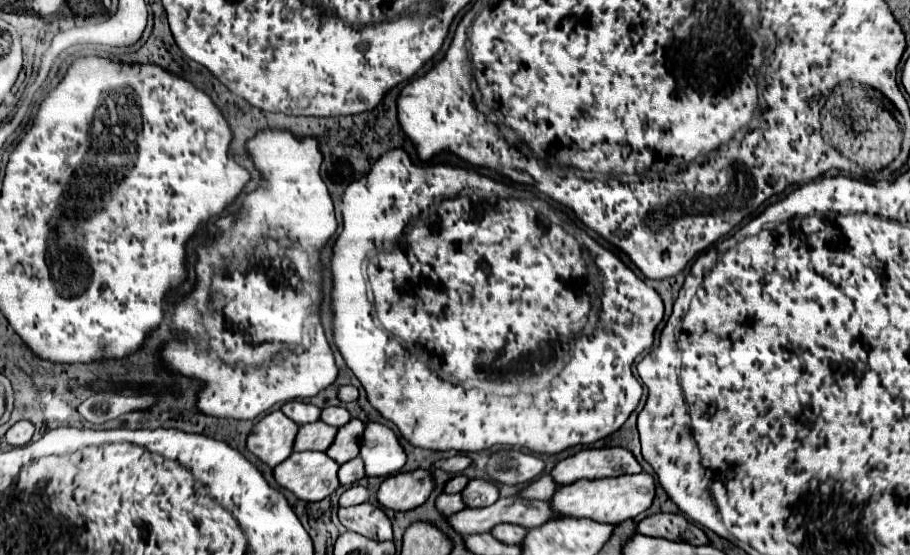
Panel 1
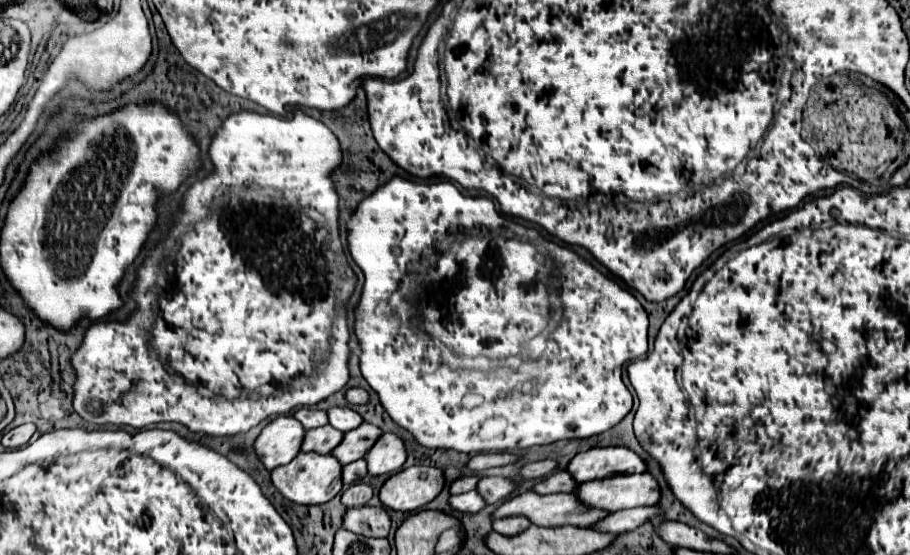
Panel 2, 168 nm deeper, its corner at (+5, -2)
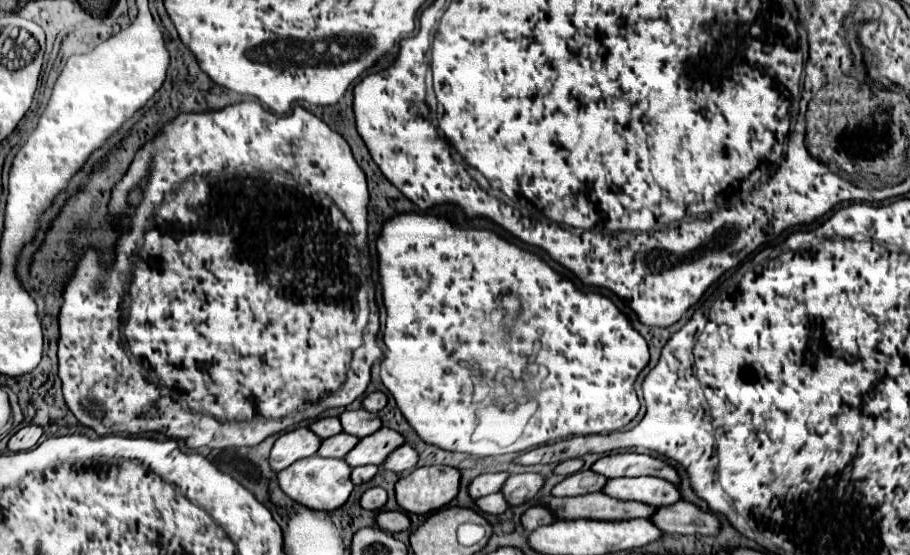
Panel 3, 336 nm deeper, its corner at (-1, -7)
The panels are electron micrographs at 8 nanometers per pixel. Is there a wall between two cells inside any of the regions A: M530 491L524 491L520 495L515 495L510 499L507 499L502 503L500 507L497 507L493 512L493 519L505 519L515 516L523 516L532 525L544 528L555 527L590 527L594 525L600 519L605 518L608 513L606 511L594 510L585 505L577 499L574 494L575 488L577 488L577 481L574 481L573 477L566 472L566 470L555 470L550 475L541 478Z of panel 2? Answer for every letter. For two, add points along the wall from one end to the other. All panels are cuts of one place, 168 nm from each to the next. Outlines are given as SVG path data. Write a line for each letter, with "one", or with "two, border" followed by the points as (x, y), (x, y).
A: two, border (531, 490), (539, 494), (555, 492), (573, 493)

